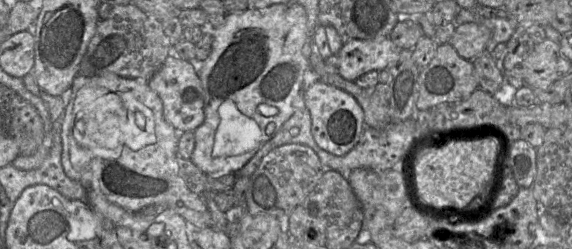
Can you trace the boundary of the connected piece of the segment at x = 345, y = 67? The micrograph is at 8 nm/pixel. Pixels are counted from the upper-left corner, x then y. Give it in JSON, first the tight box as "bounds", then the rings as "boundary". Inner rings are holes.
{"bounds":[337,37,402,81],"boundary":[[[389,37],[348,40],[337,53],[337,71],[344,79],[355,81],[369,71],[387,68],[398,60],[402,50]]]}

